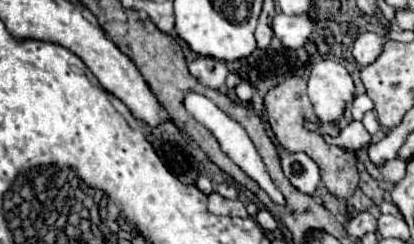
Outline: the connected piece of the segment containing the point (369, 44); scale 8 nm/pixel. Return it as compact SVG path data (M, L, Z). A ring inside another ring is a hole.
M360 32L358 38L354 40L352 56L360 66L368 66L380 56L382 46L384 46L384 38L378 36L376 32Z

